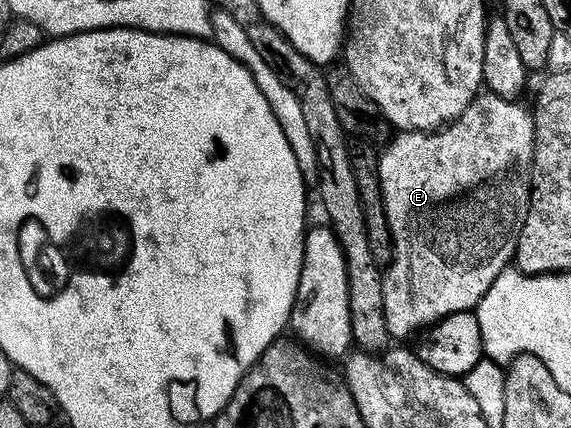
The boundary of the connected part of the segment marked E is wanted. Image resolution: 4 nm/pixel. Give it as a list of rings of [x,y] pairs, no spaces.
[[[491,92],[477,94],[471,104],[461,114],[439,130],[406,130],[396,132],[383,143],[379,151],[376,171],[380,177],[380,195],[386,212],[388,227],[392,233],[390,261],[383,271],[382,304],[386,316],[386,328],[393,339],[408,338],[412,333],[423,331],[435,326],[452,313],[475,311],[476,306],[486,296],[490,284],[498,280],[503,270],[509,269],[510,263],[516,257],[518,236],[522,232],[522,224],[528,215],[528,201],[532,195],[532,157],[534,156],[534,120],[532,110],[523,106],[523,101],[509,100]]]

